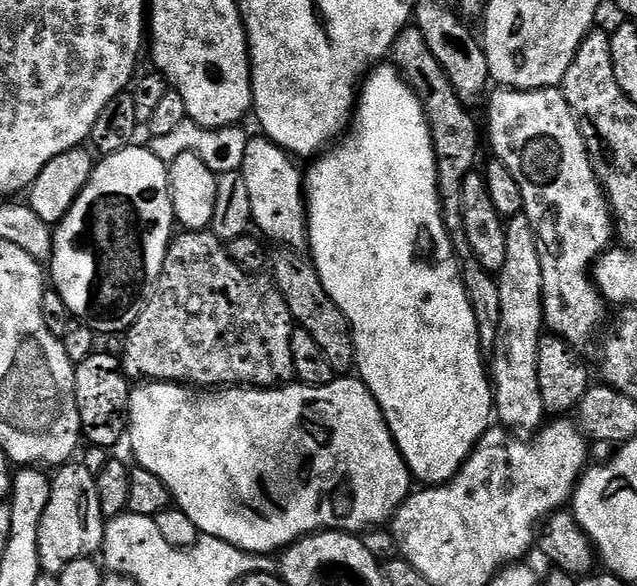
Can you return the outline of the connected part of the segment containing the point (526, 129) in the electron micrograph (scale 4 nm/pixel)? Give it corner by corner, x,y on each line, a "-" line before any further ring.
497,87
488,94
489,101
489,137
487,133
487,145
493,148
492,156
496,160
502,161
507,167
507,171
511,171
511,175
515,175
515,183
519,183
519,191
523,191
523,203
525,208
523,215
531,223
531,231
535,231
535,243
539,247
539,267
543,271
543,291
541,292
541,316
543,325
552,336
561,337
568,345
574,347
582,347
597,333
597,328
605,321
605,308
607,302
601,296
597,286
591,276
591,270
598,257
610,248
611,242
615,237
615,222
613,214
609,208
609,200
605,198
605,193
601,189
601,184
597,182
597,176
593,170
593,164
589,158
589,152
585,146
583,135
577,126
575,115
571,111
571,107
567,103
567,99
561,94
560,88
551,89
507,89

